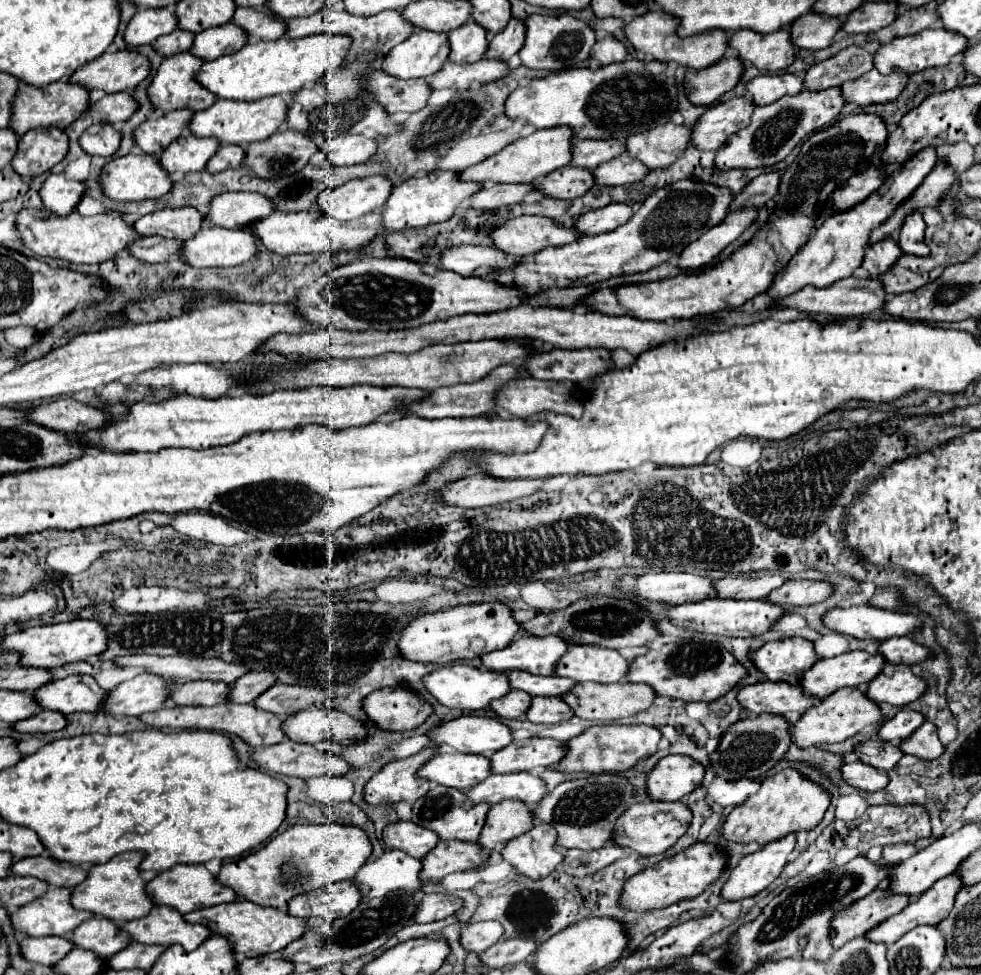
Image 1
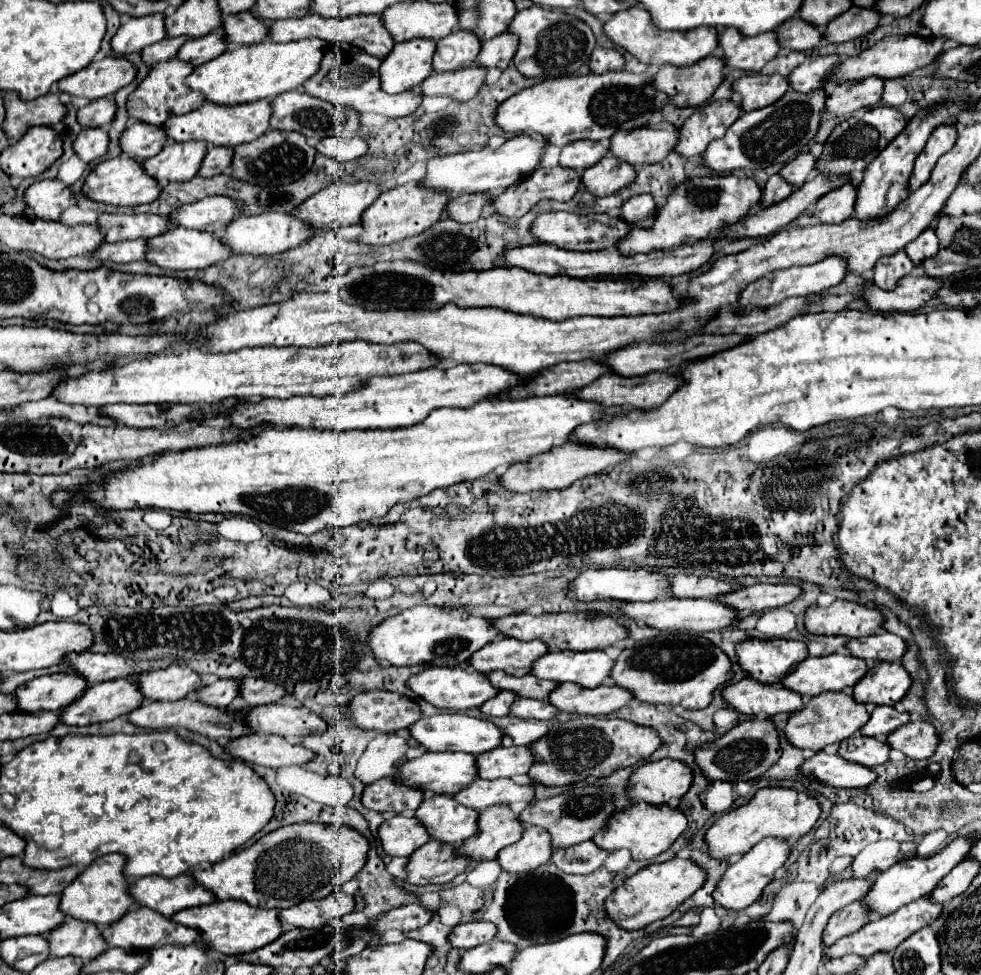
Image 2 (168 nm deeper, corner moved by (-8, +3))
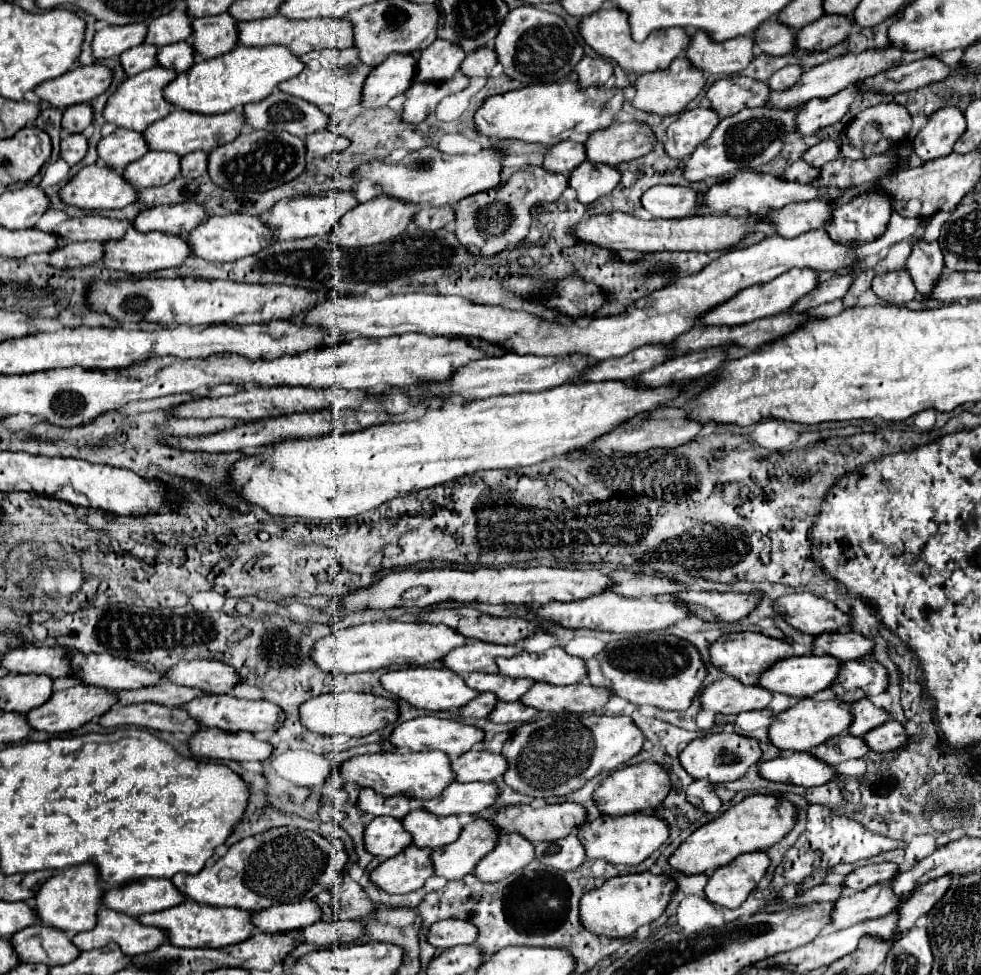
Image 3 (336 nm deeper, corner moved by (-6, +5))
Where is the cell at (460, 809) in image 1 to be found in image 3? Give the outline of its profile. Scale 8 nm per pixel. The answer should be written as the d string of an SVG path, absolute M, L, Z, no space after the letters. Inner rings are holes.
M422 809L408 813L402 819L402 825L412 835L412 843L416 847L438 849L438 847L452 843L460 835L458 817L454 817L454 815L436 817L436 815L422 811Z

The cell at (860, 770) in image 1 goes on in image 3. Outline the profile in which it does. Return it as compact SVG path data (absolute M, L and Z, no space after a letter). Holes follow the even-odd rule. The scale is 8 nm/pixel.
M792 753L790 757L776 757L758 763L758 775L766 781L780 781L792 785L824 785L836 777L836 773L810 753Z

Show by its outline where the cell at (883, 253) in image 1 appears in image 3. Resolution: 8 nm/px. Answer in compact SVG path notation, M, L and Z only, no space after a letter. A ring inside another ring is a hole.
M894 271L894 273L878 275L872 281L872 291L876 293L878 299L892 305L904 305L916 297L916 287L908 271Z

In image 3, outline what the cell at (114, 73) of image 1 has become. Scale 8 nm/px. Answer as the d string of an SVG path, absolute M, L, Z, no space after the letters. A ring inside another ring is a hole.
M92 63L92 65L78 65L58 79L50 79L46 83L40 83L34 93L50 103L50 107L64 109L76 103L88 103L94 97L102 95L112 83L112 71L104 65Z

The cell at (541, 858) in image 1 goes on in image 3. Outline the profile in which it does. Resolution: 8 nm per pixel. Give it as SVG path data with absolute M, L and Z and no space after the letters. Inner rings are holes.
M500 835L496 847L478 861L474 875L482 883L496 883L510 873L526 867L534 859L534 845L526 843L522 835Z

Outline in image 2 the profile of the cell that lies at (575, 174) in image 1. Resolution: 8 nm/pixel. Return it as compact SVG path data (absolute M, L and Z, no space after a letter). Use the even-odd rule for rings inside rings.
M538 167L524 181L508 187L494 199L494 207L500 215L522 217L538 201L570 201L582 185L582 175L570 167Z

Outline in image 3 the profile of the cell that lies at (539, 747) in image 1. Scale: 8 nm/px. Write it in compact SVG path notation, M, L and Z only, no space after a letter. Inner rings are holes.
M468 751L452 759L450 765L458 783L494 781L506 771L506 759L502 759L500 753L490 751Z

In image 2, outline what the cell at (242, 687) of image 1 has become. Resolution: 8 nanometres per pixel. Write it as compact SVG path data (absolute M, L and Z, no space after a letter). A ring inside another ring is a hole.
M218 679L212 685L200 689L200 695L194 695L198 701L214 705L214 707L228 707L236 697L240 697L240 681L238 679Z

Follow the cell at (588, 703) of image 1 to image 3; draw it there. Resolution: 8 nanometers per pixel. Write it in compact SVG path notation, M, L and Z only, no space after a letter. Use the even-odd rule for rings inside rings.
M534 683L520 701L538 711L550 713L594 713L600 711L612 693L606 689L590 687L590 683L576 683L566 687L554 687L550 683Z

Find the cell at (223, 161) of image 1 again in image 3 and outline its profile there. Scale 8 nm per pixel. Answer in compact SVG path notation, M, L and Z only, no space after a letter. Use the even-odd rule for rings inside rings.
M194 153L194 155L184 155L182 159L180 159L180 163L182 163L182 169L180 169L180 173L184 175L184 177L202 177L202 175L206 175L206 153Z

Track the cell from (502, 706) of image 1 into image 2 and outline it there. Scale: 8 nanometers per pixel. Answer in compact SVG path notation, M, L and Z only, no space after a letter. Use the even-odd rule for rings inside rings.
M500 691L496 697L492 697L490 701L486 701L480 711L488 717L504 717L510 713L510 707L512 703L516 701L516 693L510 693L510 691Z

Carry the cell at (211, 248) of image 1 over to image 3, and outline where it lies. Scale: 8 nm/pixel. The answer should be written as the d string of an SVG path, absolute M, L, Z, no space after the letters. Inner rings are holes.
M134 229L126 231L124 239L106 241L104 247L106 247L106 255L102 255L100 259L102 267L110 271L126 271L130 275L154 273L166 267L178 267L178 263L182 263L182 259L190 255L190 249L186 249L186 241L182 237L162 235L162 233L138 233Z

